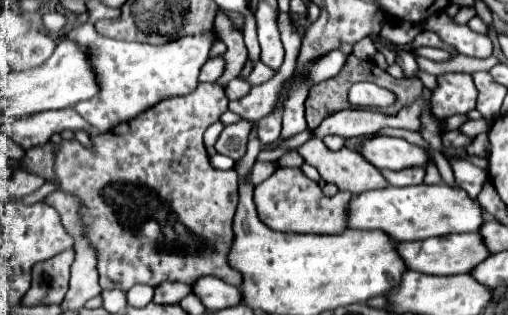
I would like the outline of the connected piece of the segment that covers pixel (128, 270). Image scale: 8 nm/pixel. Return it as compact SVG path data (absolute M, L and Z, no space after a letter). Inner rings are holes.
M202 83L202 85L198 85L198 89L194 93L186 95L186 97L164 99L162 103L150 107L148 111L144 111L142 115L132 119L130 123L120 123L118 127L110 129L108 133L102 133L98 139L92 139L92 143L94 143L92 149L82 147L78 141L62 141L60 145L54 145L50 141L50 143L46 143L42 147L26 151L26 157L22 159L22 165L26 167L26 171L36 173L36 175L44 177L46 181L56 181L62 191L72 193L72 195L82 199L82 203L84 203L82 217L84 217L84 223L88 227L88 239L98 251L98 273L100 273L100 287L102 289L120 289L120 291L126 293L130 287L134 287L138 283L146 283L146 285L156 287L156 285L160 285L164 281L182 281L182 283L192 285L202 275L214 275L214 277L218 277L218 279L222 279L222 281L226 281L230 285L236 285L236 287L242 283L242 275L228 265L228 251L230 251L230 243L234 239L232 219L234 219L234 213L236 213L236 195L238 195L236 179L238 179L238 173L234 169L228 169L228 171L214 169L208 163L208 155L206 155L206 149L204 149L204 143L202 143L204 131L214 121L218 121L220 115L226 109L228 109L228 97L224 95L224 89L220 85L216 85L216 83Z

